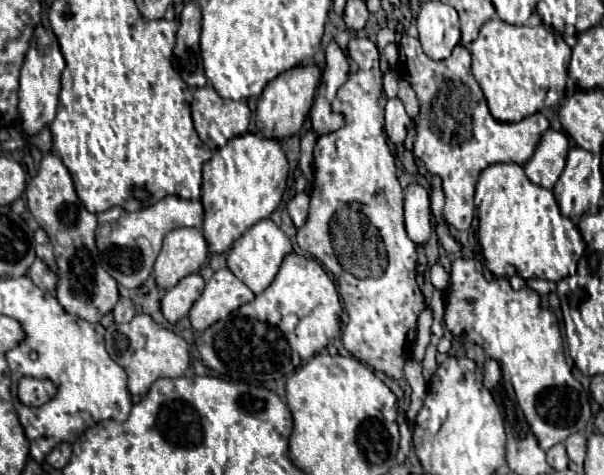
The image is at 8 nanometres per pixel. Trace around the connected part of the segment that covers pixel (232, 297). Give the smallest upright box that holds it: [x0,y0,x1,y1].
[191,268,255,332]

